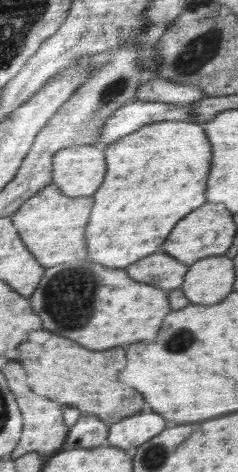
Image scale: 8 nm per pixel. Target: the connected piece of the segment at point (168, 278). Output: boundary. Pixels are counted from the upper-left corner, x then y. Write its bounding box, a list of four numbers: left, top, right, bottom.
[125,252,188,292]

